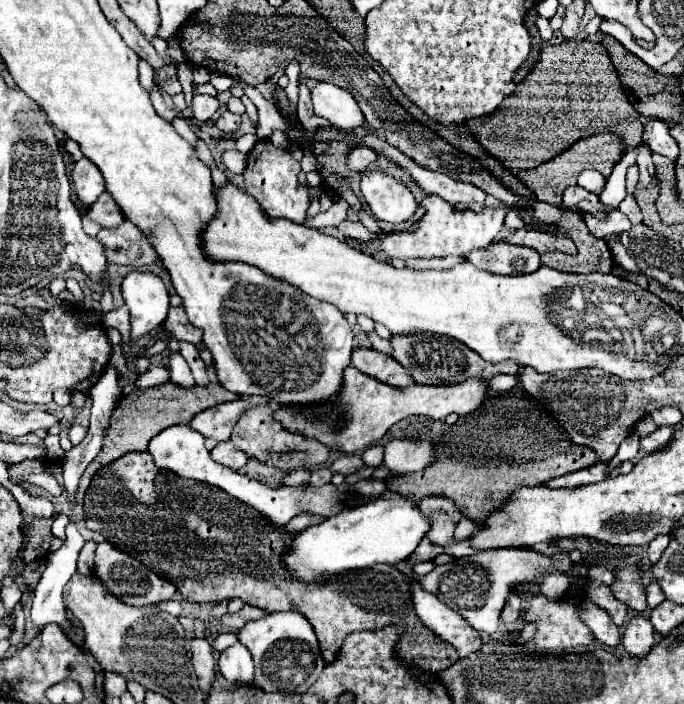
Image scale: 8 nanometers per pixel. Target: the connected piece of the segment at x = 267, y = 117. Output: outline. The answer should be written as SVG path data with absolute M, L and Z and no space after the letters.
M246 85L244 91L254 101L254 105L258 107L258 129L256 129L258 139L268 139L274 131L284 131L286 133L288 127L292 127L292 121L284 119L280 115L280 111L274 107L274 103L268 103L254 87Z

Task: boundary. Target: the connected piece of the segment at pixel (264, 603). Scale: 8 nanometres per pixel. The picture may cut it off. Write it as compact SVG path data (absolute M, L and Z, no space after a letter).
M136 451L136 453L126 453L126 455L122 455L120 459L116 459L114 463L108 463L106 467L102 467L102 471L98 471L98 473L94 475L94 479L92 479L92 483L90 483L88 491L86 491L86 497L84 497L84 515L86 515L86 521L88 521L88 523L86 523L88 529L100 531L106 539L110 539L110 543L114 543L114 545L116 545L118 549L122 549L124 553L128 553L128 555L136 557L138 561L142 561L150 571L154 571L156 575L162 575L162 579L170 579L170 583L176 585L178 593L180 593L186 601L198 601L198 603L202 603L202 601L224 601L224 599L240 597L240 599L244 599L246 603L256 605L256 607L262 607L262 609L266 609L266 611L270 611L270 613L272 613L272 611L298 611L298 613L302 613L306 619L310 619L310 625L312 625L314 631L316 631L316 637L318 637L318 643L320 643L320 649L322 649L322 657L324 657L326 663L334 663L334 659L336 659L336 655L338 655L338 651L340 651L344 639L346 639L348 635L352 635L354 631L366 631L366 629L376 631L376 629L382 629L382 627L388 627L388 625L404 627L406 633L414 633L414 637L400 637L398 643L396 643L396 657L398 657L400 661L404 661L406 665L414 665L414 667L420 667L422 671L438 673L438 671L442 671L442 669L448 669L454 661L458 661L458 651L454 651L454 647L450 647L450 643L446 643L446 641L442 641L442 639L436 641L436 635L418 619L418 615L414 615L414 607L410 607L410 581L408 581L408 577L406 577L402 571L398 571L396 567L386 567L386 565L382 565L382 567L366 567L366 569L362 569L362 571L348 573L348 575L344 575L342 579L338 577L338 579L334 579L334 581L328 581L328 583L324 583L324 585L306 585L306 583L298 583L298 581L284 579L284 575L280 575L280 573L282 573L282 569L280 569L280 555L282 555L284 547L288 547L290 537L284 539L282 529L272 529L272 527L266 523L266 519L264 519L258 511L246 507L244 503L240 503L240 501L236 501L234 497L226 495L226 493L224 493L222 489L218 489L218 487L210 487L208 483L198 483L198 481L194 481L194 479L182 479L180 475L174 475L172 471L158 471L158 467L154 467L154 459L150 459L150 453L148 453L148 451L144 451L144 453L138 453L138 451Z

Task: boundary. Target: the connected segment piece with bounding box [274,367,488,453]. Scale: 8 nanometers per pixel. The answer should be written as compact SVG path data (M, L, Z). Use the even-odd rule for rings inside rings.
M348 367L342 377L342 387L338 395L326 403L310 405L286 405L274 411L274 419L290 433L298 433L306 439L318 439L322 445L332 447L332 451L356 453L362 451L384 437L384 433L404 417L428 415L432 419L444 421L450 413L468 415L476 411L488 391L488 383L482 379L466 379L458 385L408 385L404 389L388 387L386 383Z

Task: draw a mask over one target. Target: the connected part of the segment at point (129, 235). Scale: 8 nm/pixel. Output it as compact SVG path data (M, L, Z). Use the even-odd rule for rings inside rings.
M128 219L120 227L102 229L98 241L104 245L106 259L112 265L144 267L160 261L160 255L154 251L146 233Z

